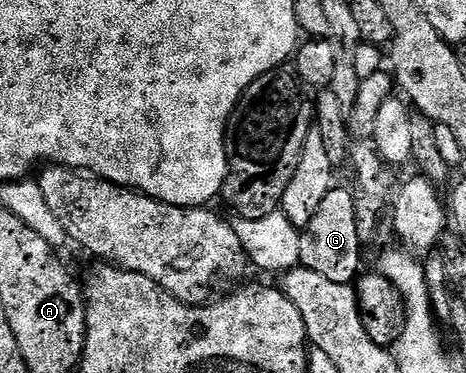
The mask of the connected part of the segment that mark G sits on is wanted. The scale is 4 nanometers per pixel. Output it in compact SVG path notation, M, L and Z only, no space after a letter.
M334 188L331 192L327 192L323 204L319 204L319 212L302 233L301 265L306 266L311 272L319 272L319 276L323 276L326 280L348 286L356 283L362 273L361 249L363 243L359 236L352 189Z

